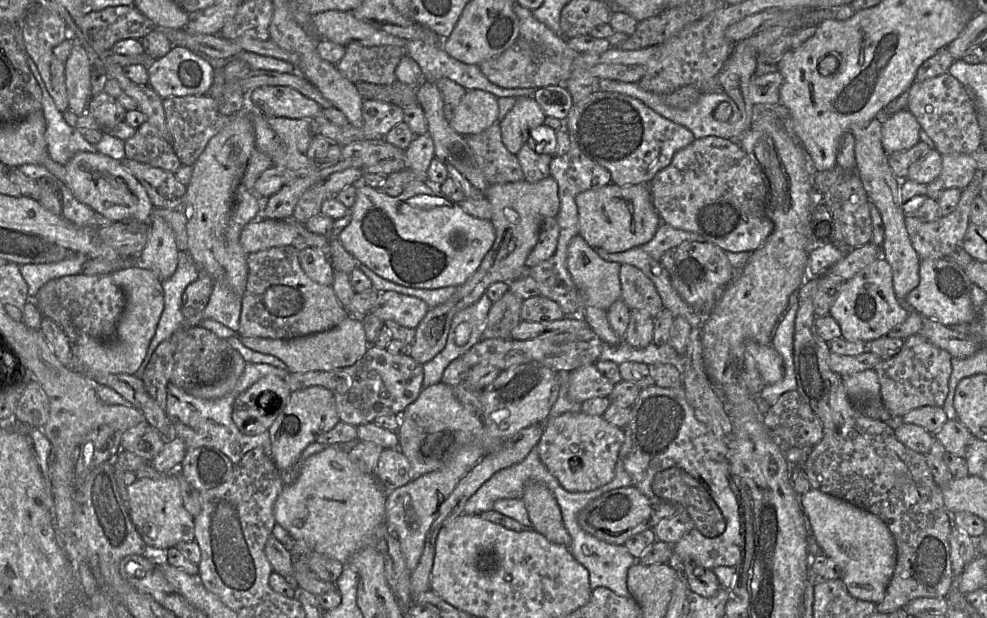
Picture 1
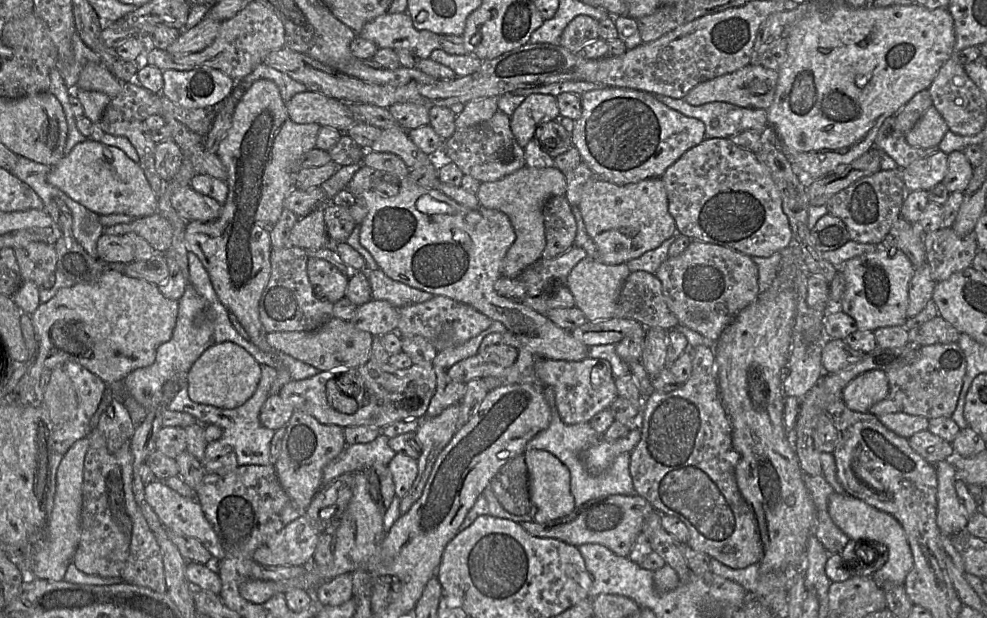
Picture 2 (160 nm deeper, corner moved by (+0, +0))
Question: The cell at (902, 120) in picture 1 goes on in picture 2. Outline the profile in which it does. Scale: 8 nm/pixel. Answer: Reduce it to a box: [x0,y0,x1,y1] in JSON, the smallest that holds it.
[905,106,949,148]

